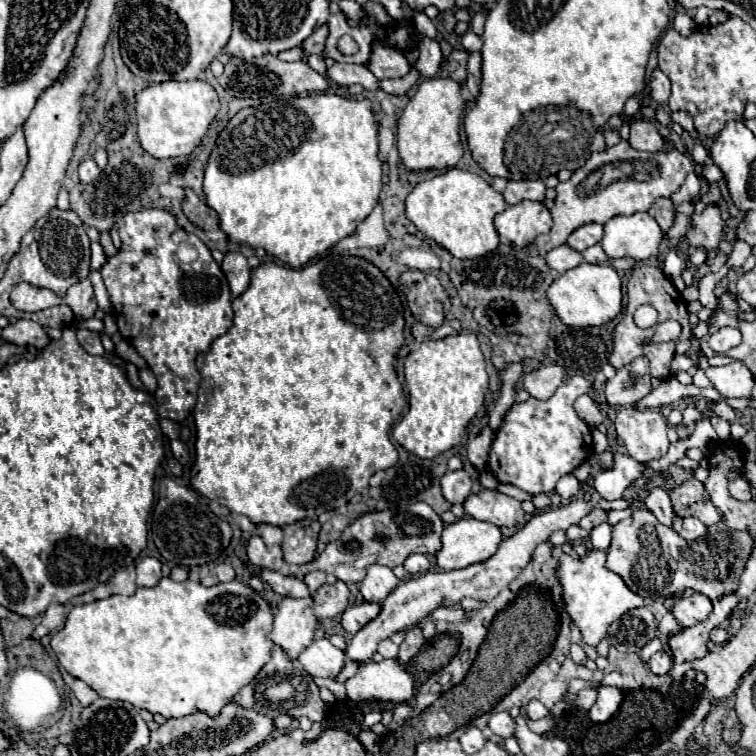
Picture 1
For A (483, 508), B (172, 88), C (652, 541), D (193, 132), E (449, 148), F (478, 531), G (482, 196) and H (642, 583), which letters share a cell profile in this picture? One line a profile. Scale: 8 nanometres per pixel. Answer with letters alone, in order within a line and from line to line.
A
B D
C H
E
F
G

